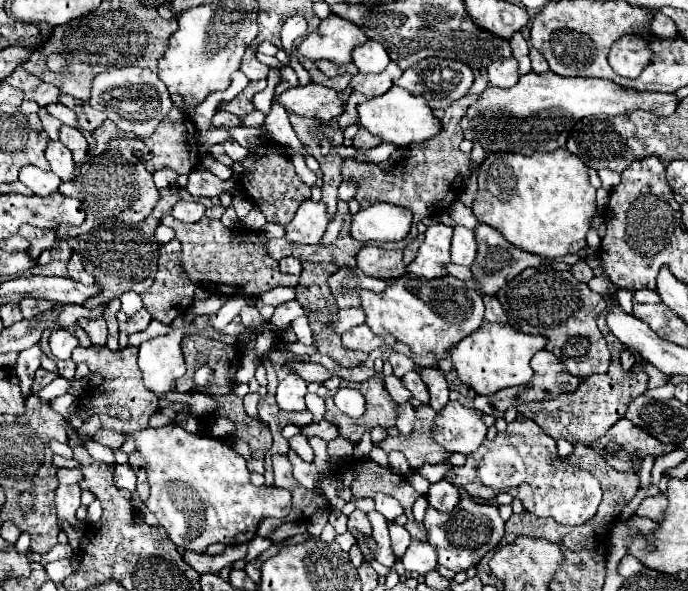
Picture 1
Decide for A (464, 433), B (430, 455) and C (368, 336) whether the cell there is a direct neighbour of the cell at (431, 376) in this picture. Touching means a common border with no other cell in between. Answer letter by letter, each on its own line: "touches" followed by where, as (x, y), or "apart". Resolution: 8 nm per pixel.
A: touches (444, 408)
B: touches (432, 408)
C: apart

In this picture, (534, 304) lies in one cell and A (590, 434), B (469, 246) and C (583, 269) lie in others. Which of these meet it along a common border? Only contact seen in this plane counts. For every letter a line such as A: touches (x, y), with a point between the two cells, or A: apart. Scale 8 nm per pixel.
A: touches (607, 345)
B: apart
C: touches (576, 278)

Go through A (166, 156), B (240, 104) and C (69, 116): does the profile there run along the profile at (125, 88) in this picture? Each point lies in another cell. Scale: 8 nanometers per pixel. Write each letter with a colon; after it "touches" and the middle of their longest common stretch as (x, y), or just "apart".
A: touches (160, 121)
B: apart
C: apart

